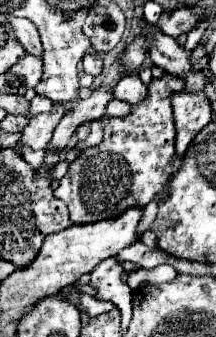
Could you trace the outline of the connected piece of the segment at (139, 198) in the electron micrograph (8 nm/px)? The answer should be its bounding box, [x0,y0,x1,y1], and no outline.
[55,73,185,225]

